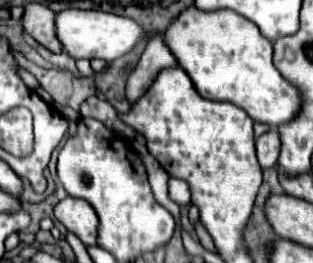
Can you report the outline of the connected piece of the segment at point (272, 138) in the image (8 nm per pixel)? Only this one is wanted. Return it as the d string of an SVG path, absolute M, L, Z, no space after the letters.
M270 128L266 134L256 138L256 156L262 168L272 168L280 154L280 134L278 128Z

